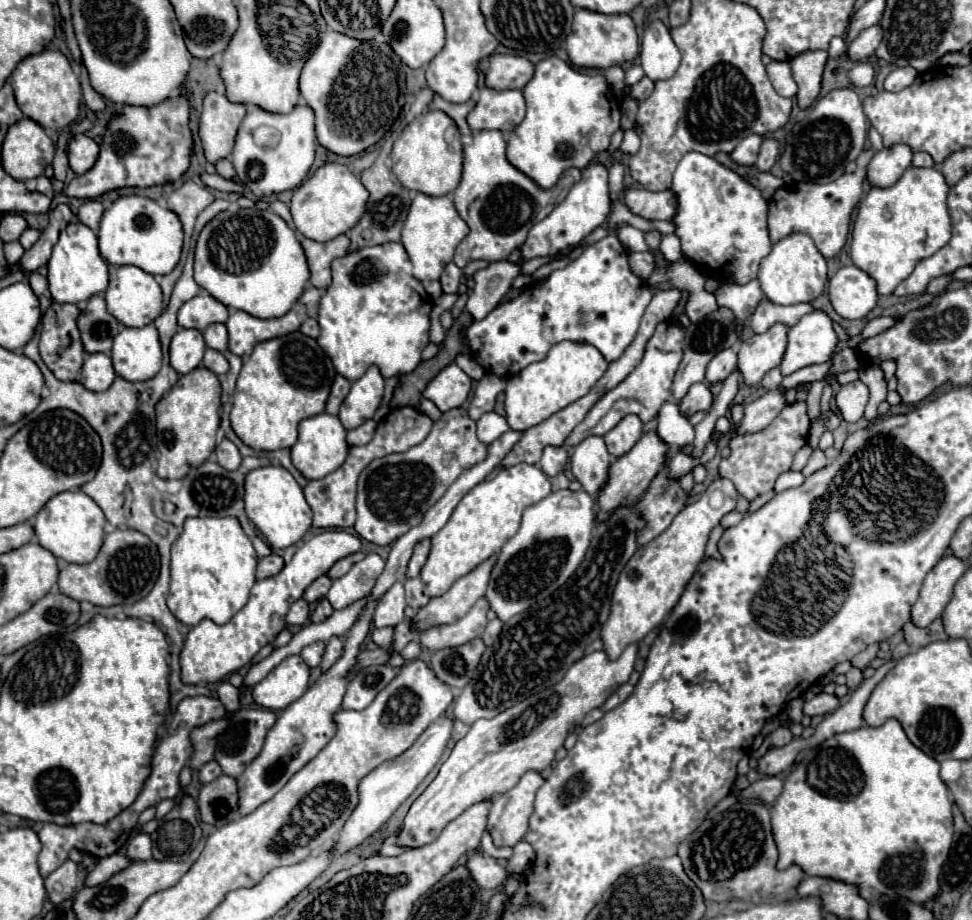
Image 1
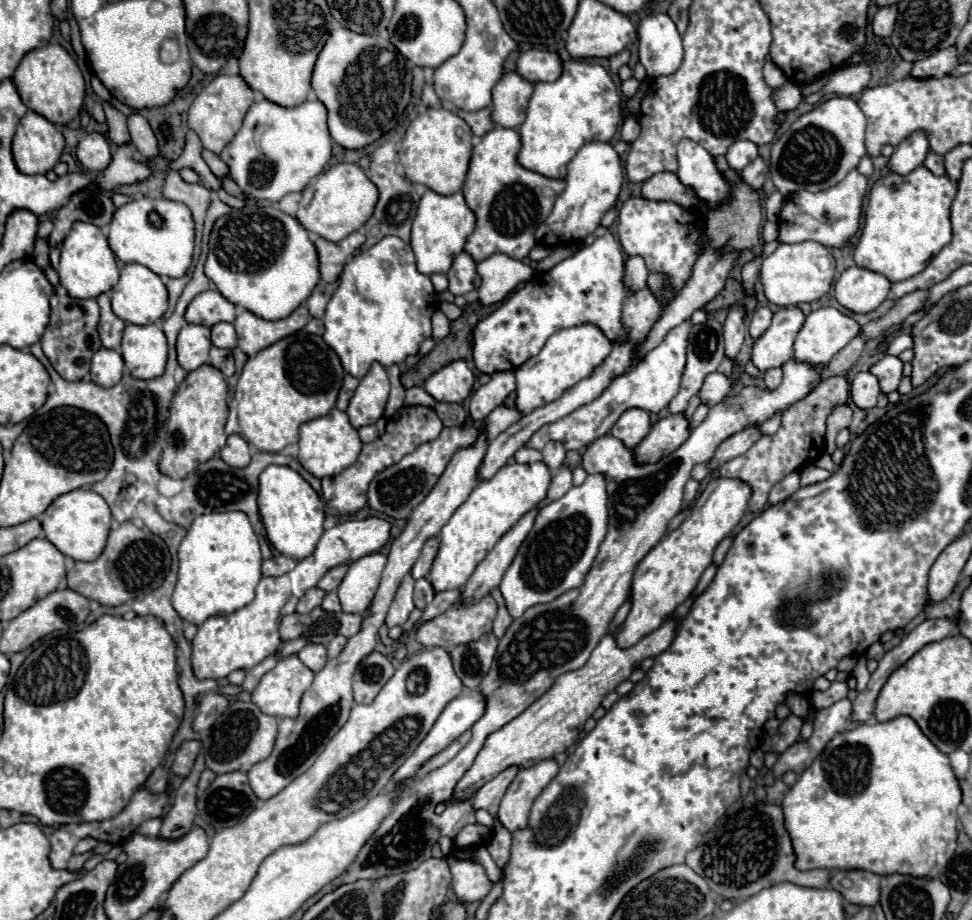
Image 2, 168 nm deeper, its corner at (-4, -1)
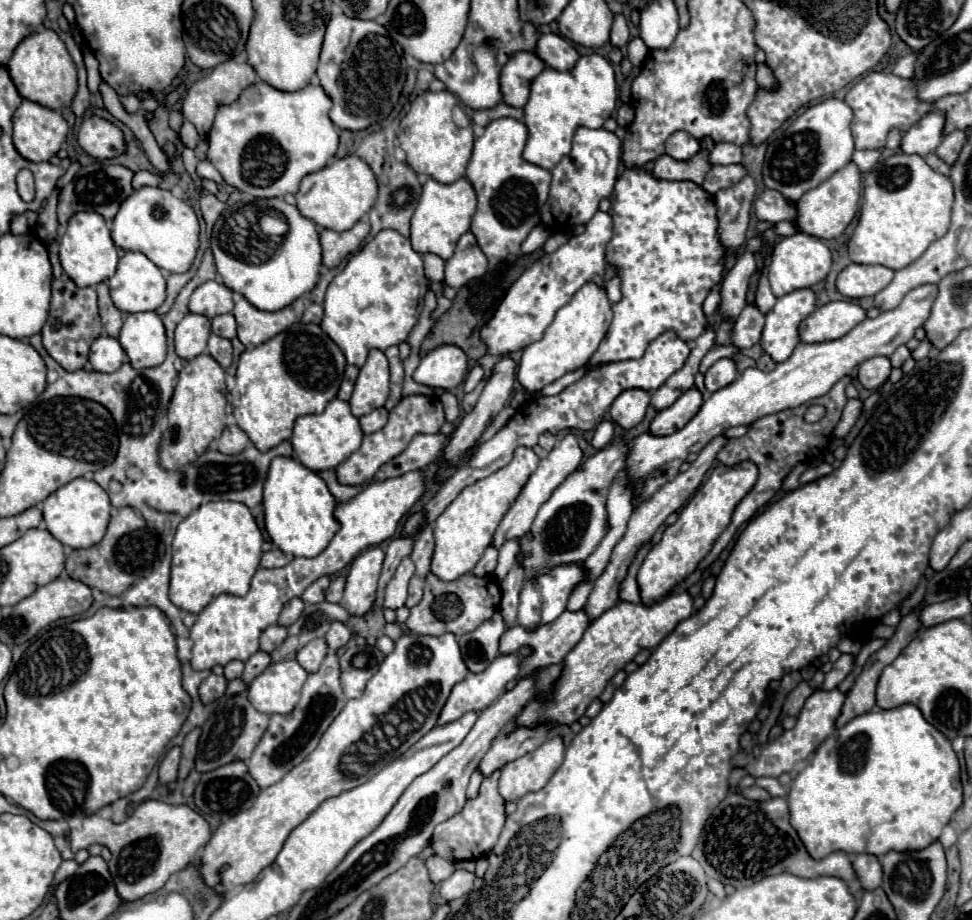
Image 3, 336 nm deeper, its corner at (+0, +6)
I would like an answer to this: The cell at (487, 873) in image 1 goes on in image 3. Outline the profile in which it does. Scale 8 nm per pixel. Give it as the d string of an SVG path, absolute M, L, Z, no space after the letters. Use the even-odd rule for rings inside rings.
M454 870L454 874L440 884L440 896L450 902L454 898L462 898L462 896L470 894L472 884L474 884L474 878L476 878L474 872Z

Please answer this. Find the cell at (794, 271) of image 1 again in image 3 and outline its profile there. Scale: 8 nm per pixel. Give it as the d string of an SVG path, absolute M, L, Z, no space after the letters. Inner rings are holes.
M796 232L788 238L782 238L780 242L774 244L772 262L768 266L768 282L770 282L772 294L784 296L784 294L794 292L794 290L812 288L814 284L822 282L828 276L830 264L832 264L832 254L820 238L808 236L804 232Z

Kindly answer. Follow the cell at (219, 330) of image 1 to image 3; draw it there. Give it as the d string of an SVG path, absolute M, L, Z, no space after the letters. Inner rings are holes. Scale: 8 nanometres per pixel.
M222 314L222 316L212 318L212 332L214 332L216 336L222 336L222 338L232 340L232 338L236 336L234 316L232 316L232 314Z

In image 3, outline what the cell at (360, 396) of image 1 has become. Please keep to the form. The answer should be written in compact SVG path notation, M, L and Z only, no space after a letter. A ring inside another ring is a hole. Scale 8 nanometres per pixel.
M372 350L354 384L350 408L356 418L382 408L388 398L388 360L382 350Z

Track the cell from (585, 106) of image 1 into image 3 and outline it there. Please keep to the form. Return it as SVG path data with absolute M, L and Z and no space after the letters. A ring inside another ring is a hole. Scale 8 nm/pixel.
M600 54L580 56L570 72L556 72L552 68L542 70L534 78L528 104L524 106L524 124L528 128L528 140L522 154L524 160L552 170L570 152L576 128L602 128L606 118L616 110L616 98L618 86L612 64Z

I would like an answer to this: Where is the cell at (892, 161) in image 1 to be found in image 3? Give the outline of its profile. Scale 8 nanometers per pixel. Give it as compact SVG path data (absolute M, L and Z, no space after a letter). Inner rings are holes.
M938 112L926 114L920 122L916 122L910 130L904 132L900 150L904 154L918 154L918 156L928 156L938 148L942 142L942 126L944 126L944 116Z

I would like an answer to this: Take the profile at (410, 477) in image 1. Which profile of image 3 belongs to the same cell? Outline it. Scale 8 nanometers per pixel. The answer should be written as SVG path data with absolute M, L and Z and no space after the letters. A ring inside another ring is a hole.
M418 434L412 438L412 442L408 444L408 448L398 454L396 458L392 458L390 462L386 462L374 476L376 482L388 480L388 478L396 478L414 470L426 470L442 452L446 442L444 434Z

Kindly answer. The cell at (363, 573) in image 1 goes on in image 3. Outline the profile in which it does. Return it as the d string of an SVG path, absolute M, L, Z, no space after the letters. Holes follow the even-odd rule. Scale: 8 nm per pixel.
M372 546L362 554L358 554L350 564L344 596L340 600L340 604L348 612L364 616L372 608L382 560L384 560L384 550L380 546Z

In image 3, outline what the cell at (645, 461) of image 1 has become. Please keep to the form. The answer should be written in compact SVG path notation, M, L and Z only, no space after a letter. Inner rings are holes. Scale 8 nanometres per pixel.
M696 388L686 390L670 408L660 410L654 416L654 420L650 424L650 434L652 436L670 436L670 434L678 432L700 410L700 404L702 404L702 394Z

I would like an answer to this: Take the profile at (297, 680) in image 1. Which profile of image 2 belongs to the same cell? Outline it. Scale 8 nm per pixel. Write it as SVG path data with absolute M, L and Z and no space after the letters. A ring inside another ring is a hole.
M298 659L278 661L258 683L252 703L274 717L296 717L304 691L312 685L314 673Z

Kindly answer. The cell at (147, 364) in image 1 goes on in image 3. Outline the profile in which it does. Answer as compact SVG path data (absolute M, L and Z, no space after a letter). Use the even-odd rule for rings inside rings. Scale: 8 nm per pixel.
M156 312L126 314L118 342L130 358L134 370L152 368L164 362L166 334L164 324Z

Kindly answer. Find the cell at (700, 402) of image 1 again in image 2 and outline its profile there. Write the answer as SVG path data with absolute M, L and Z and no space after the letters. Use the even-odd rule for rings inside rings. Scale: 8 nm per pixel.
M712 373L706 377L702 389L700 389L700 399L702 403L706 403L708 407L720 403L728 393L732 391L732 381L724 375L724 373Z

